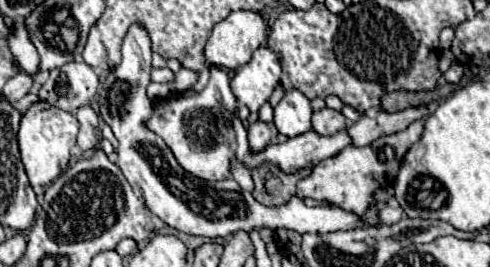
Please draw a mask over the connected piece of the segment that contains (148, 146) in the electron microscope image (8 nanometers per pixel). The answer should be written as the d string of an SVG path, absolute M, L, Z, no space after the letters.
M140 23L130 25L124 43L122 43L122 61L110 71L102 89L100 89L100 115L112 127L118 139L118 167L124 177L132 185L134 193L142 203L160 217L166 225L200 237L226 237L234 231L252 231L254 227L270 227L270 229L292 229L298 233L330 233L330 231L346 231L362 225L362 219L354 213L336 209L336 207L320 207L306 205L302 199L292 197L282 207L264 207L258 203L252 193L244 191L234 179L224 181L204 181L190 173L186 173L178 161L174 159L168 145L146 127L146 121L152 115L152 103L146 97L146 87L150 83L150 37Z

